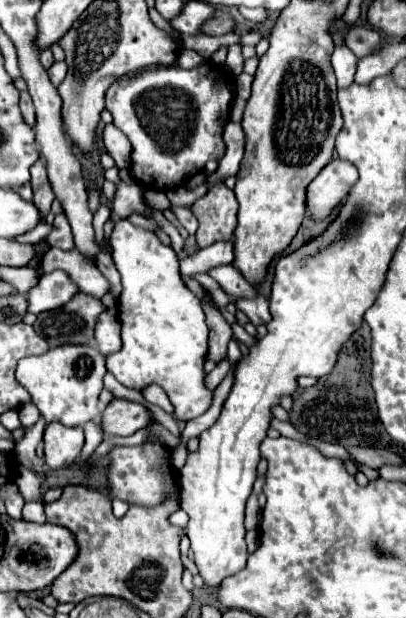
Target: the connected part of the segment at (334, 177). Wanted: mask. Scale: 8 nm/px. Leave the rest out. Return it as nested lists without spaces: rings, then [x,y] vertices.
[[[339,157],[331,159],[331,161],[321,169],[321,173],[313,179],[313,183],[311,183],[309,189],[307,189],[307,209],[309,209],[311,217],[313,217],[313,221],[321,221],[325,215],[329,215],[329,211],[331,211],[339,201],[343,201],[343,199],[347,197],[347,191],[355,185],[355,181],[357,181],[357,167],[355,167],[355,165],[351,165],[349,161],[343,161],[343,159],[339,159]]]

